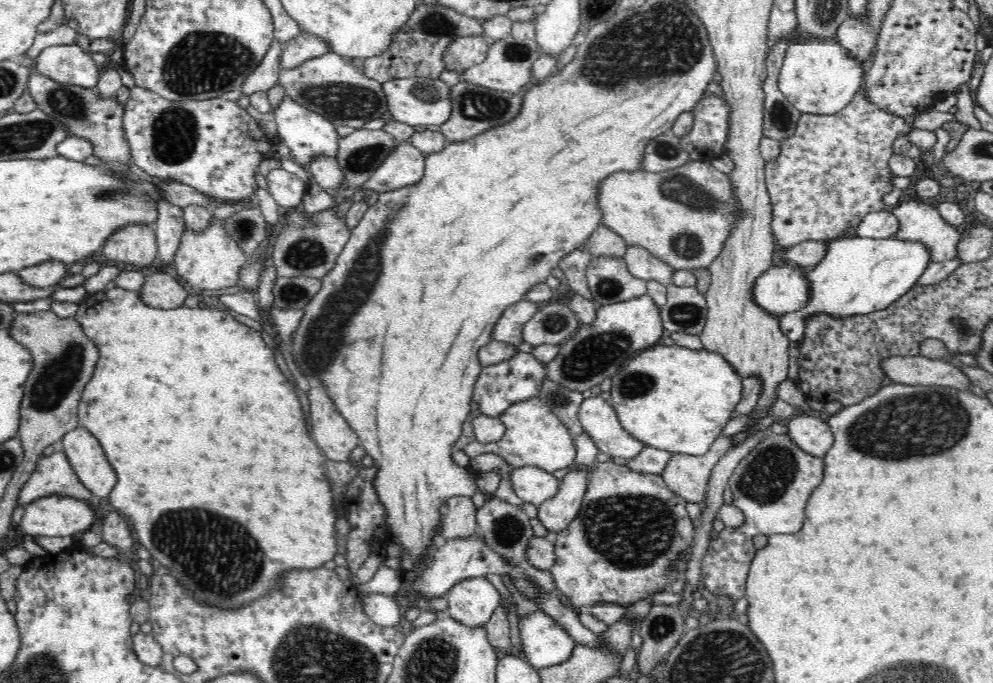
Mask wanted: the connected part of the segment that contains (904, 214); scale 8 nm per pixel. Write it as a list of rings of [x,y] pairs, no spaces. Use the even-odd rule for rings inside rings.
[[[910,197],[910,202],[902,202],[892,212],[894,212],[893,215],[897,220],[897,231],[893,233],[894,238],[921,244],[927,250],[927,254],[930,255],[930,262],[944,262],[945,260],[956,259],[956,246],[965,234],[962,229],[946,222],[938,209],[926,203],[914,202],[914,197]]]

